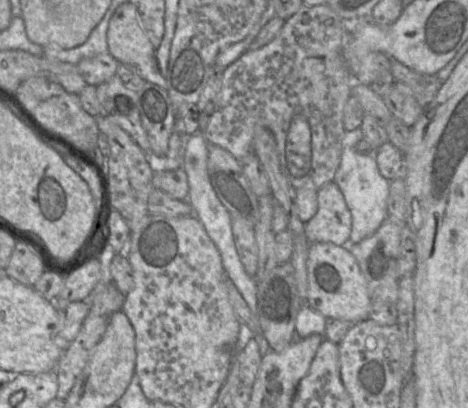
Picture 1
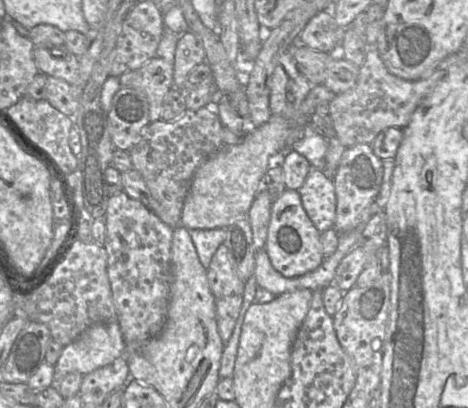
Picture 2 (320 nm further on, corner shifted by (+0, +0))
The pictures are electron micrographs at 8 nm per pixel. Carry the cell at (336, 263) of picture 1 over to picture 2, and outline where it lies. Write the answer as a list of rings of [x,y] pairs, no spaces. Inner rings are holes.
[[[288,189],[275,198],[271,206],[271,218],[265,250],[273,267],[285,277],[304,275],[317,269],[324,261],[320,232],[307,215],[298,190]]]

